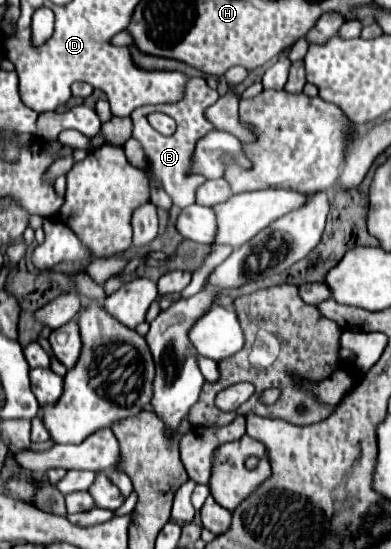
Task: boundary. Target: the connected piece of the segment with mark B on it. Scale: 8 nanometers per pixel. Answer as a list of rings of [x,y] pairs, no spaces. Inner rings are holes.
[[[193,77],[187,85],[187,93],[183,97],[183,101],[175,103],[175,105],[149,105],[149,107],[139,107],[131,113],[131,119],[133,119],[133,139],[137,139],[147,155],[147,161],[149,161],[149,169],[153,171],[155,179],[159,181],[159,185],[165,189],[165,193],[173,199],[173,205],[177,205],[179,209],[185,209],[189,205],[195,203],[195,195],[197,195],[197,189],[205,183],[205,177],[203,175],[197,175],[197,173],[191,173],[189,175],[189,169],[193,165],[193,155],[195,155],[195,145],[201,137],[205,137],[207,133],[215,131],[215,125],[207,121],[205,117],[205,109],[211,107],[215,101],[217,101],[219,93],[217,89],[211,89],[204,77]],[[149,113],[167,113],[171,115],[175,121],[177,121],[177,131],[173,135],[161,135],[159,131],[155,131],[149,121],[147,121],[147,115]]]

